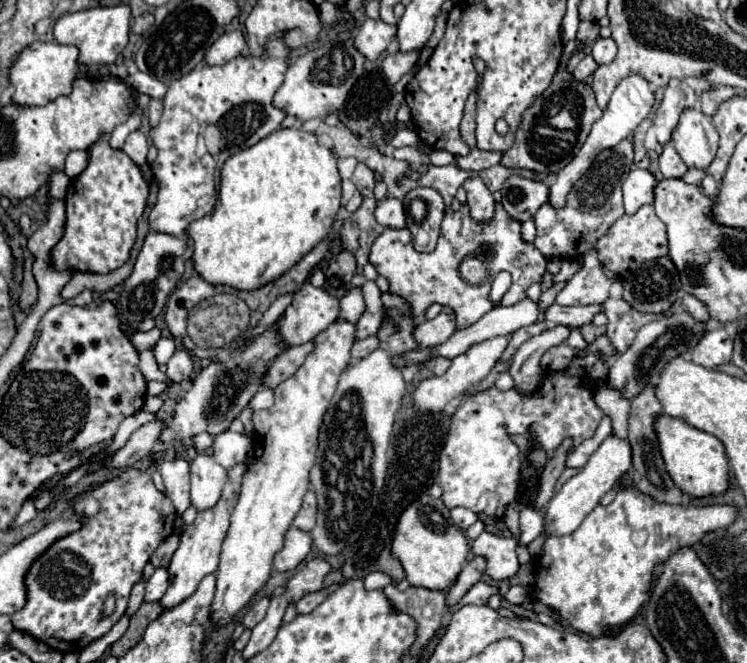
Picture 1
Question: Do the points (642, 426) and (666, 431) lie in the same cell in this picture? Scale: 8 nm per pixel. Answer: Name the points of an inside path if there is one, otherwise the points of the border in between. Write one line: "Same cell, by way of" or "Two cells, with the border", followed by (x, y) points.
Two cells, with the border (664, 412), (655, 419), (653, 429), (657, 434), (661, 457), (668, 471)

